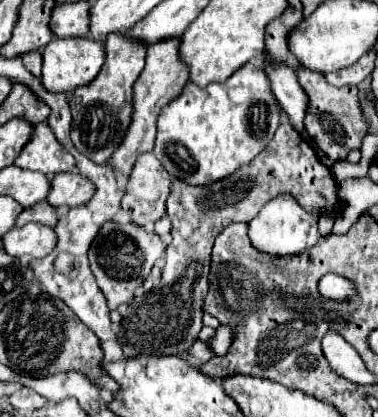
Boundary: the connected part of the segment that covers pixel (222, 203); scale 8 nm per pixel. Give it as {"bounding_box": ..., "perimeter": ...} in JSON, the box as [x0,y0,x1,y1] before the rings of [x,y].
{"bounding_box":[117,110,341,358],"perimeter":[[[281,110],[281,124],[253,164],[241,166],[233,176],[207,186],[191,186],[181,180],[173,180],[171,194],[167,198],[167,216],[173,222],[171,244],[165,250],[165,268],[159,288],[147,292],[141,302],[131,302],[127,314],[117,328],[117,340],[125,358],[139,354],[149,356],[173,356],[189,352],[203,328],[203,300],[209,288],[209,264],[215,236],[233,222],[251,222],[263,204],[281,192],[297,198],[307,212],[333,212],[341,208],[337,194],[339,186],[331,168],[325,166],[315,150],[291,128],[287,114]]]}

